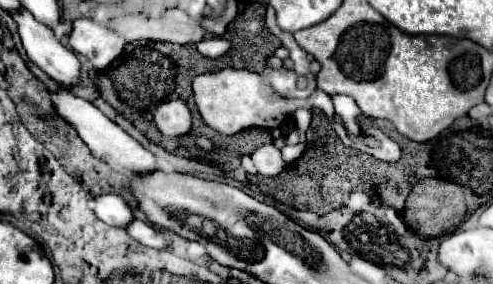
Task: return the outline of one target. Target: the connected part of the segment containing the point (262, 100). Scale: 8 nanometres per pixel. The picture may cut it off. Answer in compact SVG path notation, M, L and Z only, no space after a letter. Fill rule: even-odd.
M222 69L218 73L198 75L192 87L202 119L222 135L236 135L238 131L250 127L276 129L288 121L288 117L298 108L298 101L276 95L258 73L246 69Z

